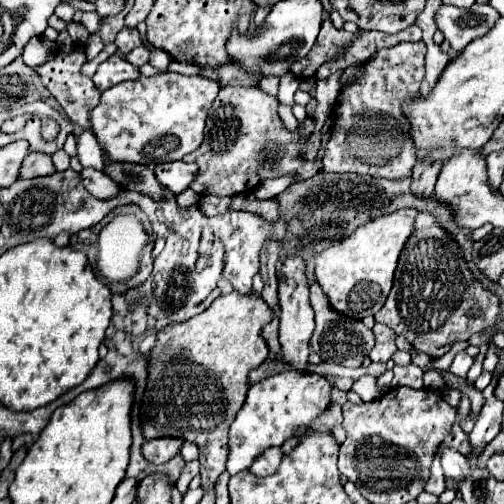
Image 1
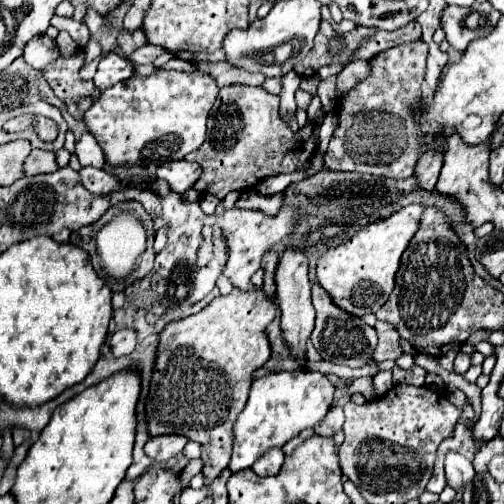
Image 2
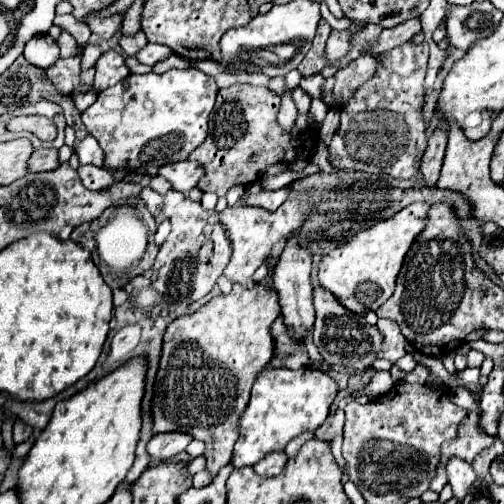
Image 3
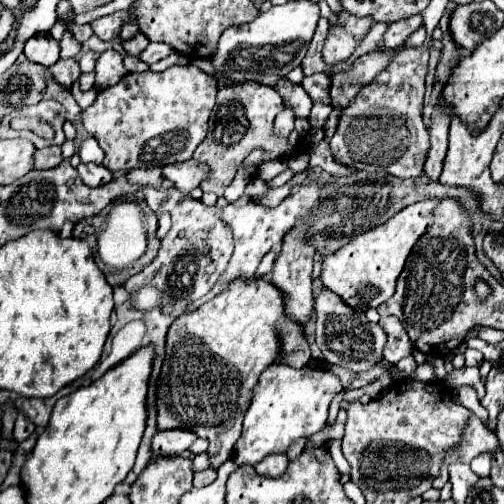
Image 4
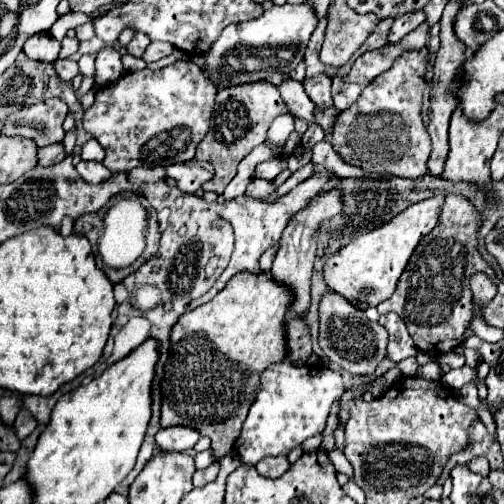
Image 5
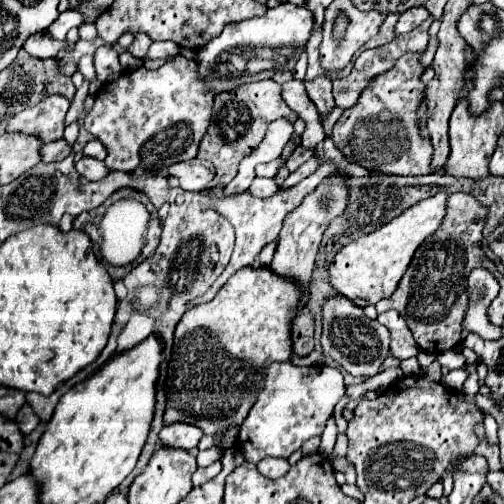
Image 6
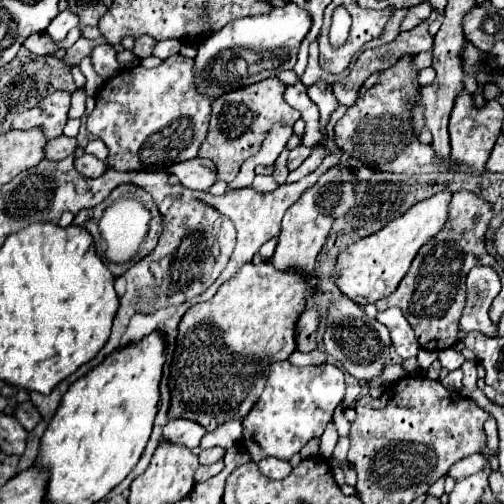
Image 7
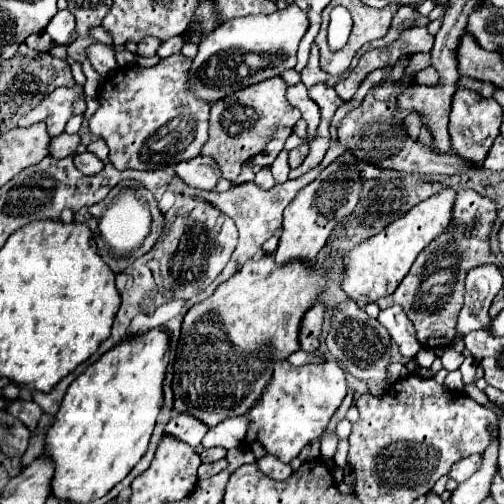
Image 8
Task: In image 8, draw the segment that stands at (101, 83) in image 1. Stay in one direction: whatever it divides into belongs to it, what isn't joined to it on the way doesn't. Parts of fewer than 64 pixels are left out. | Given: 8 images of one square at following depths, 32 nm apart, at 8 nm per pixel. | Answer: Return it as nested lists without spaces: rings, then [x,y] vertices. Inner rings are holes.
[[[92,44],[88,48],[88,58],[90,58],[94,70],[104,78],[112,76],[118,70],[118,62],[116,62],[114,54],[116,54],[116,50],[106,44]]]

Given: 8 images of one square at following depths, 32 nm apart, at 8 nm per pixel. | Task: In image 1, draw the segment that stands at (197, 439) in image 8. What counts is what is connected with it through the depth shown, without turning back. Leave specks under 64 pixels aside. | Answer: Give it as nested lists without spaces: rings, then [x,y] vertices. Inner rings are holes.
[[[156,438],[152,442],[142,444],[142,456],[150,464],[164,464],[164,462],[168,462],[172,456],[176,456],[180,452],[180,446],[182,446],[182,440]]]

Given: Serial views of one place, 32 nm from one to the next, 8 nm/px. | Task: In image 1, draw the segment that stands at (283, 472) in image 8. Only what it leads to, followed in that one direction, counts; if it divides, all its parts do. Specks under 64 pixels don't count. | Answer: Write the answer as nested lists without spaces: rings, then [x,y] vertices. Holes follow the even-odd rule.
[[[268,448],[252,462],[250,470],[256,476],[268,476],[268,474],[276,472],[276,468],[280,466],[280,460],[282,460],[282,450],[280,448]]]

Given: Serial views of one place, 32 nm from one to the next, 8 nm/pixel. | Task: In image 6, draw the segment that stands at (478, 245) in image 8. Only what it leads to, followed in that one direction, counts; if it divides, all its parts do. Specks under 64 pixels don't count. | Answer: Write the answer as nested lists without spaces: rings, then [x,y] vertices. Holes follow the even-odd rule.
[[[456,192],[456,194],[448,194],[448,202],[446,202],[446,214],[444,220],[440,224],[440,228],[434,232],[434,236],[428,236],[416,250],[408,270],[404,272],[396,292],[388,298],[382,300],[380,304],[376,304],[378,312],[384,310],[398,310],[400,316],[404,316],[416,344],[420,346],[420,350],[430,352],[430,354],[440,354],[444,350],[444,342],[446,342],[446,350],[454,348],[456,344],[462,342],[462,320],[466,316],[468,310],[468,274],[474,268],[486,268],[492,274],[496,272],[494,262],[490,262],[484,252],[480,250],[480,236],[482,236],[482,228],[486,222],[486,208],[476,204],[476,200],[472,200],[472,196],[464,194],[464,192]]]

